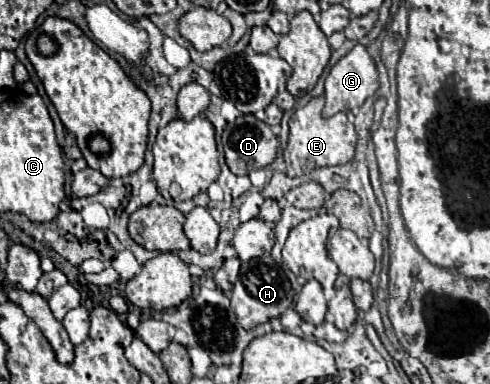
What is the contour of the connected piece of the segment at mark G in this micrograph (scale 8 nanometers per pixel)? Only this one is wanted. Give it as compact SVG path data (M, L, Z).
M356 45L348 55L344 55L328 73L326 77L326 105L322 115L332 117L336 113L350 113L354 107L360 107L370 95L374 95L378 89L378 71L368 55L364 45Z

